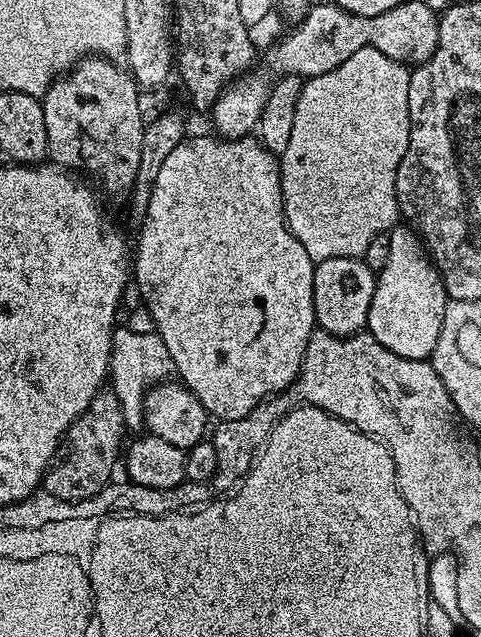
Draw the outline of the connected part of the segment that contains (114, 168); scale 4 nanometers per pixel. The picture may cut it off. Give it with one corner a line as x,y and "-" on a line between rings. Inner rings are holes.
95,54
85,56
44,91
42,103
48,143
47,159
55,167
71,170
76,174
89,172
100,183
101,193
104,191
112,196
122,197
128,194
138,170
146,125
146,117
140,113
140,95
141,89
127,67
119,68
111,59

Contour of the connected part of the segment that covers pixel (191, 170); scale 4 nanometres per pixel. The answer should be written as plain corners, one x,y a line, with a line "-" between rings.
192,136
183,139
159,167
150,195
150,204
146,209
145,220
138,229
136,244
134,240
134,284
140,287
143,307
150,310
154,318
157,334
166,342
170,350
172,367
179,383
192,392
194,398
205,408
207,415
217,420
237,420
246,418
254,406
263,400
277,395
296,382
300,367
304,365
304,355
308,349
308,340
317,327
314,314
314,270
316,264
306,254
302,242
294,238
288,228
282,206
282,186
280,185
280,161
263,147
259,139
241,138
229,140
212,136

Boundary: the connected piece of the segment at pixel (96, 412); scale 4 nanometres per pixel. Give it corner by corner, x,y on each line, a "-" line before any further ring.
101,390
90,406
68,427
58,449
58,455
48,465
42,481
43,491
66,502
78,502
102,491
113,479
112,467
117,467
122,452
120,439
126,435
122,406
110,390

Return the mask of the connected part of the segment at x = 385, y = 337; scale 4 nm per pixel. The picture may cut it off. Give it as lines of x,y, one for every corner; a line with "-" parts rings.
397,226
388,237
390,255
376,277
366,328
394,354
406,359
428,360
438,342
438,334
442,334
446,306
450,303
446,286
415,228

